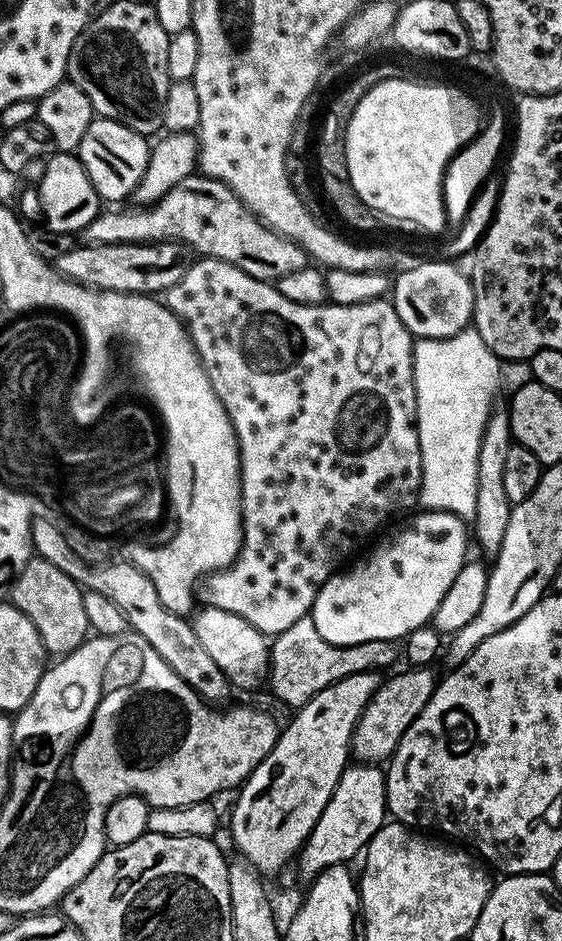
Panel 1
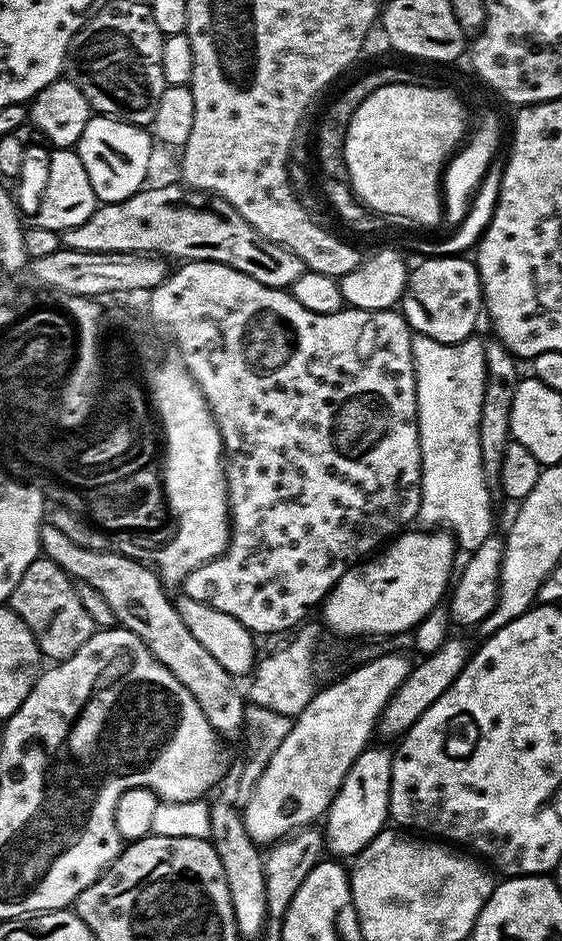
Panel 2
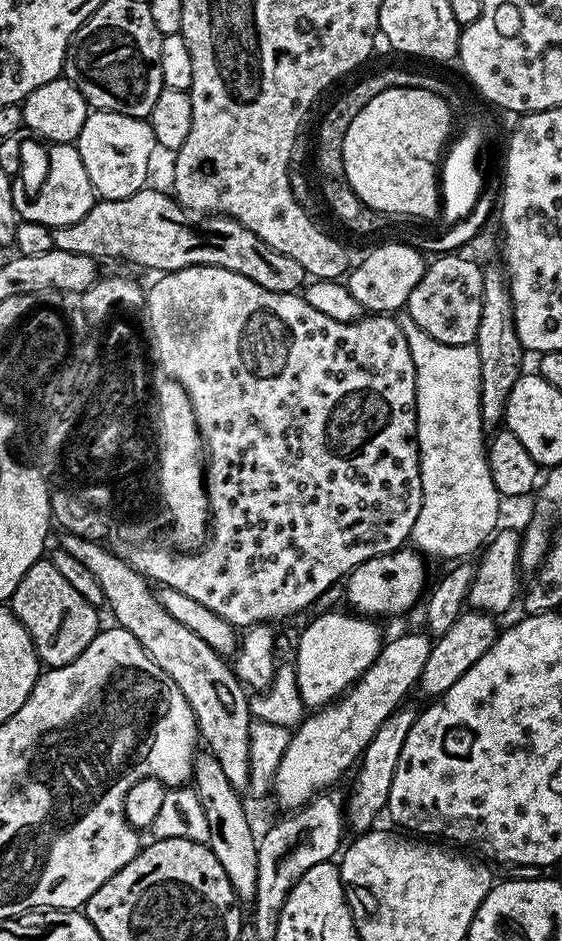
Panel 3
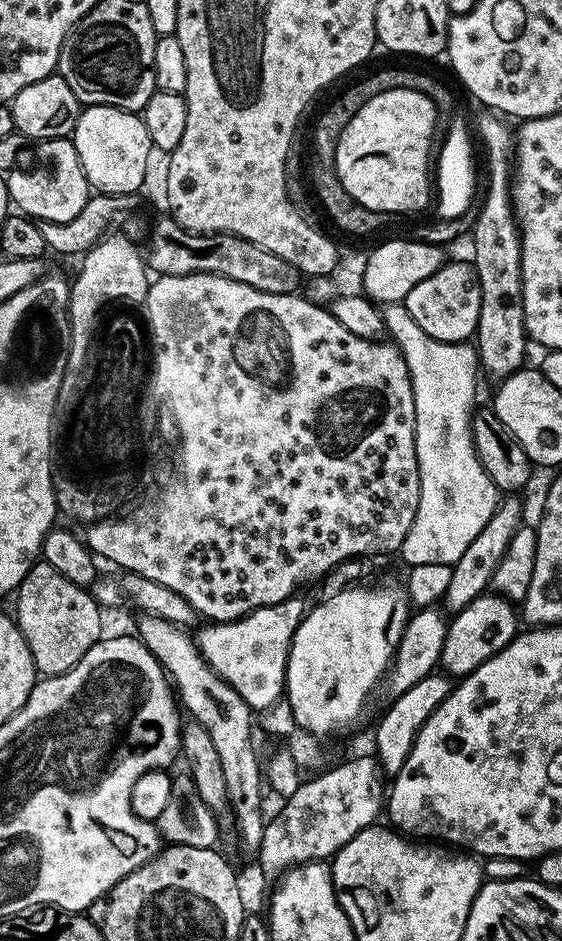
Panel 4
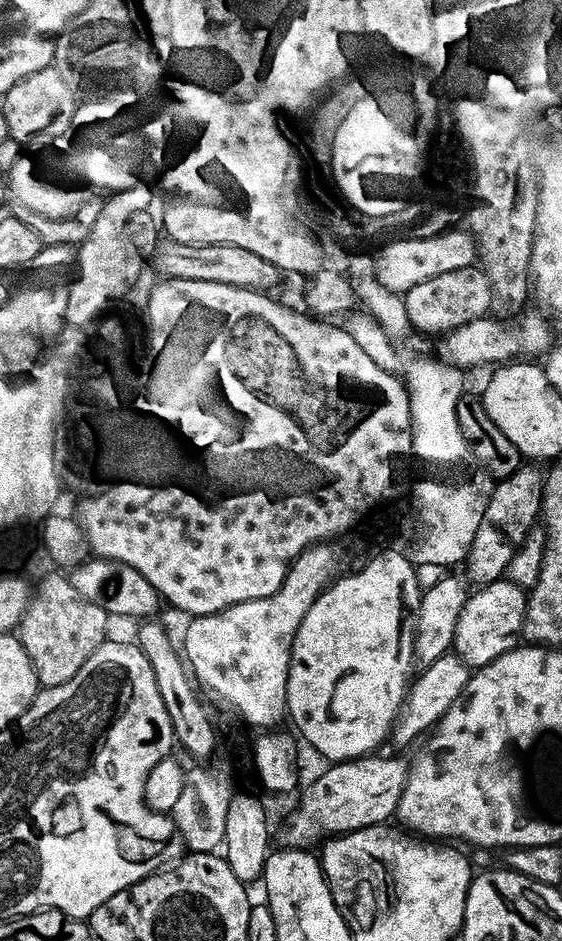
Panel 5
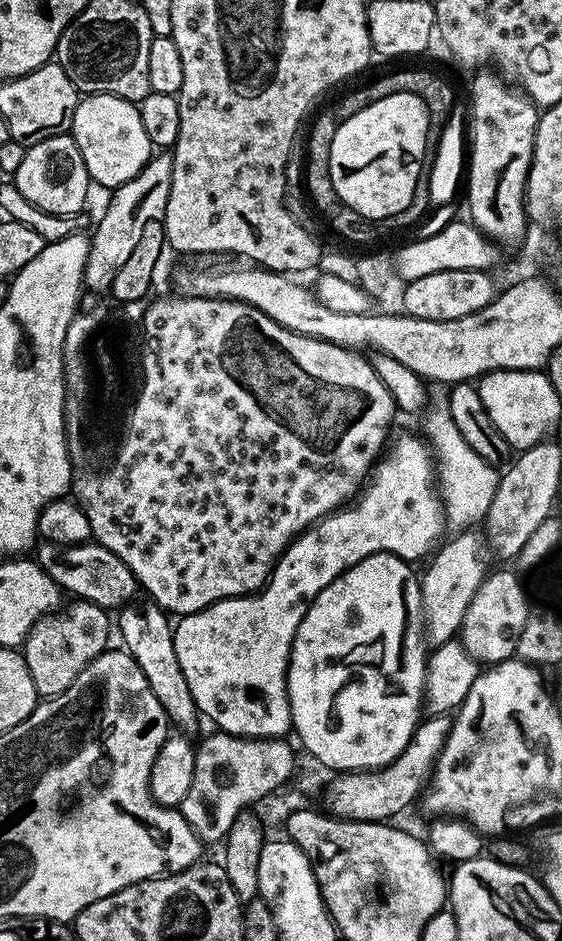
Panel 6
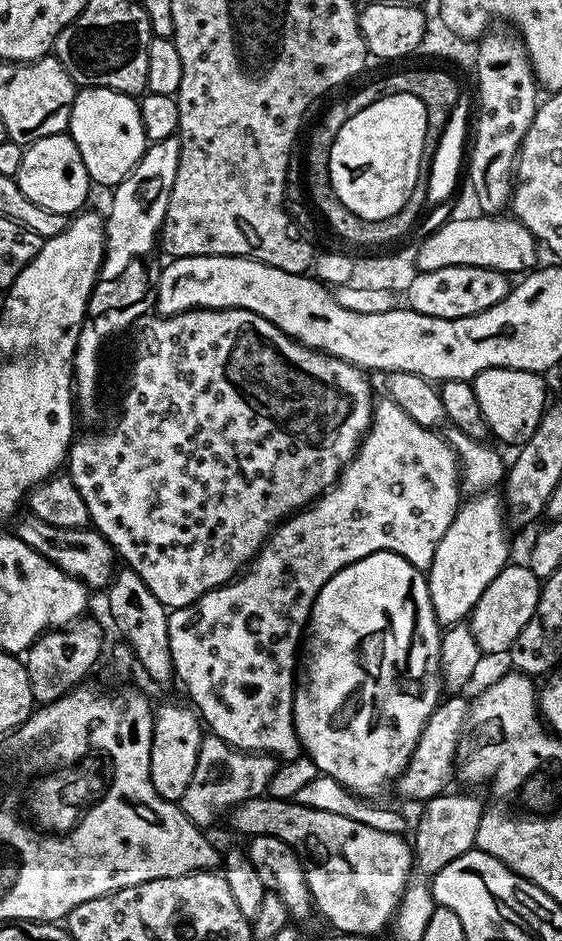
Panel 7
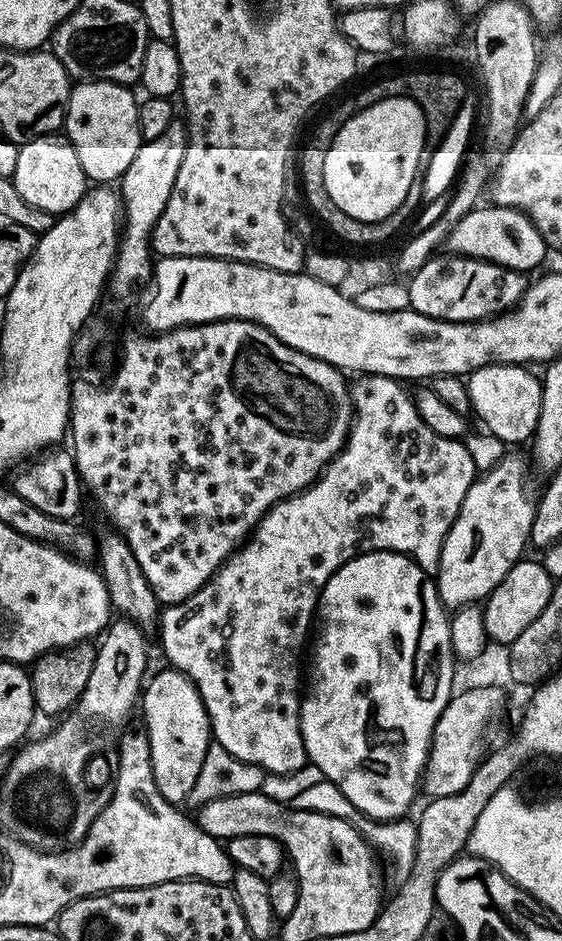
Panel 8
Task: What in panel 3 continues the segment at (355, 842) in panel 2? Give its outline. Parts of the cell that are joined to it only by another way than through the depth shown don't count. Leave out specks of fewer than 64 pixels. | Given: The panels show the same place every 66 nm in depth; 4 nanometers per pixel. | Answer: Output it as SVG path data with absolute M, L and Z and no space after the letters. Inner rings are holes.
M401 706L391 712L378 726L378 734L364 747L364 751L355 769L356 781L352 784L352 797L346 800L346 824L353 833L363 834L373 827L379 812L383 813L388 806L390 786L394 782L394 770L398 770L398 754L402 754L402 746L406 743L406 734L410 734L410 726L414 726L417 713L411 712L408 706Z

